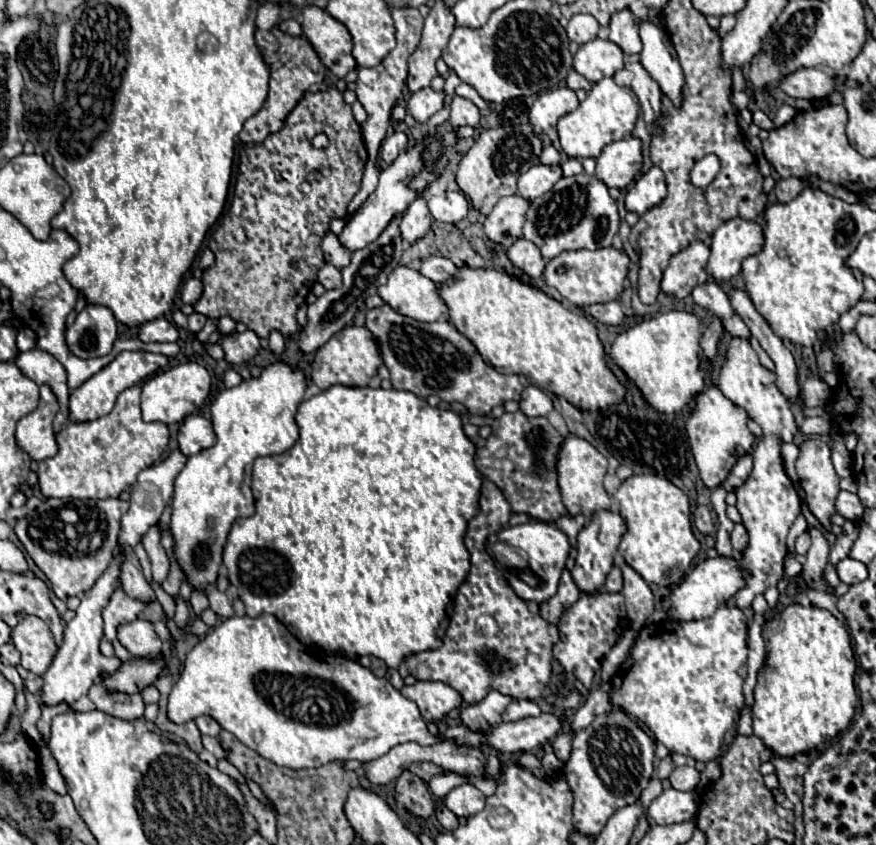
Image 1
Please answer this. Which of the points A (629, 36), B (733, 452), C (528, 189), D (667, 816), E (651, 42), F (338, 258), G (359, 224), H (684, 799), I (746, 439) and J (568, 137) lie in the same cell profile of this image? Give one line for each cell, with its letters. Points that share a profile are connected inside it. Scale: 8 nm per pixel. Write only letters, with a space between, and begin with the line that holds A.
A
B I
C
D H
E
F
G
J

